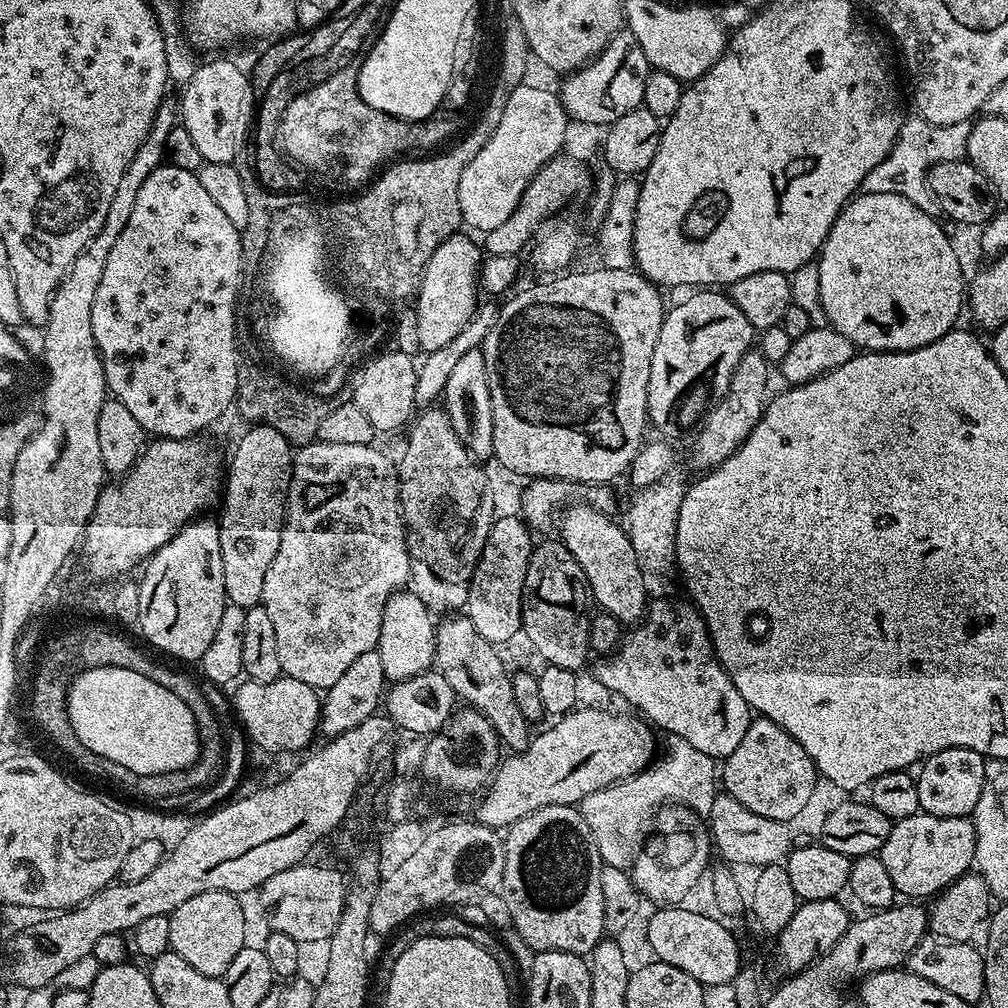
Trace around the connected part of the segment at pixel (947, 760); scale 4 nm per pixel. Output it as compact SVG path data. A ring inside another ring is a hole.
M969 748L938 750L938 754L929 756L919 765L916 776L920 812L938 818L971 817L982 794L985 763L985 756Z

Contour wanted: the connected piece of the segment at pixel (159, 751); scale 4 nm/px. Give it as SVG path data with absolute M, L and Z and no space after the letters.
M87 668L73 680L72 687L68 689L68 717L72 729L76 731L76 739L82 741L91 752L126 766L126 770L137 776L180 772L200 759L198 717L190 710L190 706L186 706L178 694L170 694L166 686L158 686L158 682L134 670Z

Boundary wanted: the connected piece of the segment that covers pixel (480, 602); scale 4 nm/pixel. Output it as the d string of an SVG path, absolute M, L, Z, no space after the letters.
M497 515L493 519L482 554L476 559L466 605L468 620L474 622L474 630L478 630L486 642L499 646L522 632L522 594L526 566L534 547L532 537L528 524L519 515Z

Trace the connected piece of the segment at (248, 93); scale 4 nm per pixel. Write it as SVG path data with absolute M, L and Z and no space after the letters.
M214 60L201 68L199 65L182 91L184 97L178 103L182 127L190 130L190 138L194 138L204 161L233 163L235 156L245 151L244 139L249 139L254 124L254 96L252 100L252 84L247 74L228 60Z

